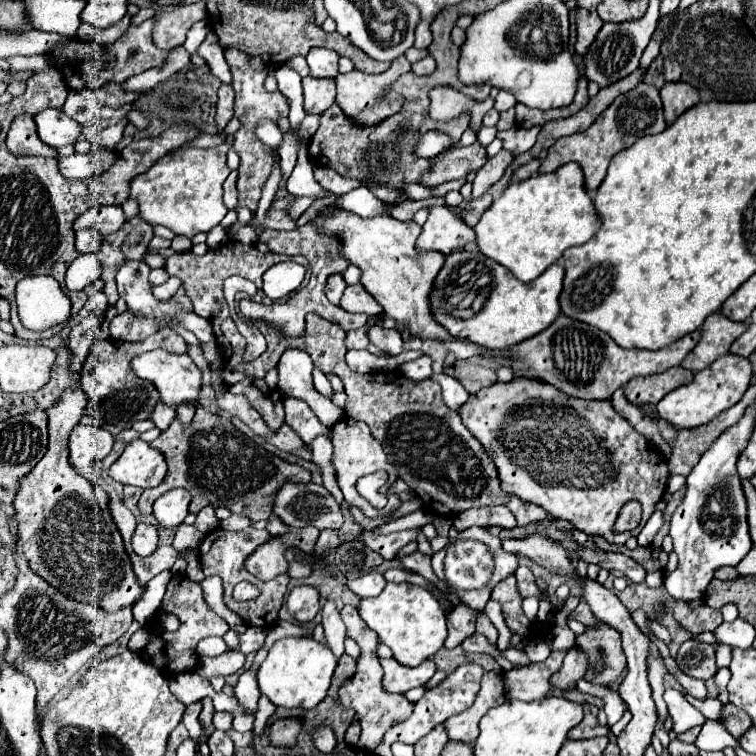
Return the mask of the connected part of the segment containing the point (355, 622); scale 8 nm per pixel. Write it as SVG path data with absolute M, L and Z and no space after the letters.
M344 605L342 611L342 621L346 625L346 637L354 639L360 647L360 659L358 659L358 669L356 675L346 681L340 689L340 705L344 707L352 707L356 711L356 717L362 725L362 735L358 741L358 747L362 749L370 749L374 751L376 745L382 741L382 735L386 733L386 729L390 729L390 725L404 721L410 713L412 713L412 703L408 703L404 699L404 695L396 695L396 693L386 693L382 689L382 667L378 665L378 657L376 657L376 647L378 647L378 635L362 621L362 617L358 615L356 607Z

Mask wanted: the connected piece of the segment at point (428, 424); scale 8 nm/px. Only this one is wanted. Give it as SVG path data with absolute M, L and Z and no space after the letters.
M316 313L306 315L306 335L306 347L322 345L322 349L304 349L312 357L314 367L318 367L322 373L336 373L344 383L344 391L348 395L344 405L346 415L364 421L370 427L374 437L384 447L388 461L396 465L400 479L404 479L408 487L414 489L414 495L422 501L422 505L426 505L424 509L428 513L454 517L472 507L506 505L516 517L518 527L526 527L534 521L542 523L548 519L542 507L522 503L518 497L502 493L496 465L478 443L478 439L464 427L460 415L452 413L444 405L440 385L436 381L422 381L418 385L404 381L402 387L392 381L390 373L358 375L350 371L344 359L346 333Z

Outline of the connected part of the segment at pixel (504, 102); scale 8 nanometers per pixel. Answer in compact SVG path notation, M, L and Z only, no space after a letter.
M500 91L498 95L496 95L496 109L498 111L506 111L506 109L510 109L510 107L514 107L516 105L516 101L514 101L514 95L512 93L506 93L506 91Z

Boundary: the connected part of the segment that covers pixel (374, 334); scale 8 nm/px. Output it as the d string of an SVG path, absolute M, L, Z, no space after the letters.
M374 325L370 327L368 337L370 337L370 343L376 345L386 355L400 355L404 351L404 343L400 339L398 329L384 329L384 327Z

